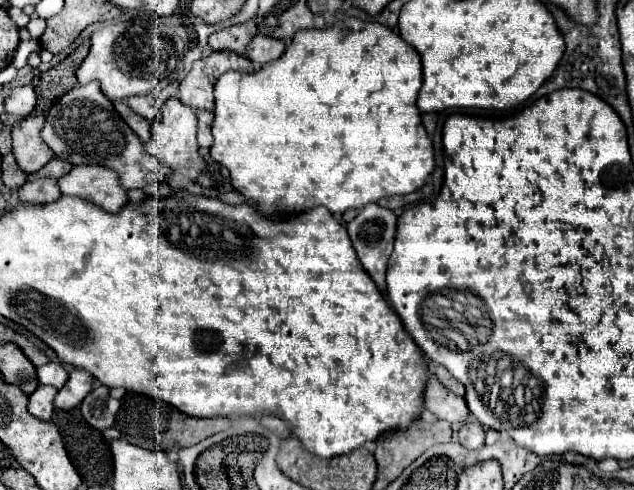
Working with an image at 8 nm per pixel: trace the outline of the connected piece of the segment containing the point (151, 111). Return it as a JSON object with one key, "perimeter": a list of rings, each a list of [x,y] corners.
{"perimeter":[[[132,96],[126,100],[126,104],[140,116],[144,116],[150,124],[158,118],[160,112],[160,104],[154,100],[154,96]]]}

